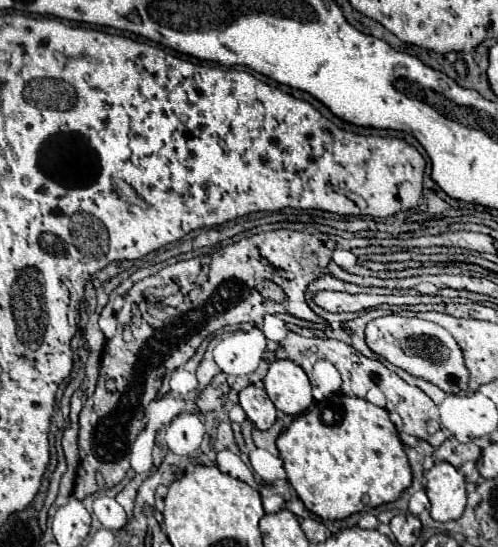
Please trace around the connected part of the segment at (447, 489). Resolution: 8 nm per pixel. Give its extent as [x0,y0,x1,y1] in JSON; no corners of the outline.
[425,461,467,521]

